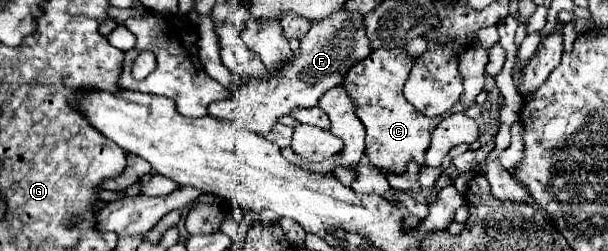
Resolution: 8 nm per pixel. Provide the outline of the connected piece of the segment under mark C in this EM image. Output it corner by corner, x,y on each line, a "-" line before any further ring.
376,49
366,59
358,61
346,77
344,89
354,97
358,105
358,117
366,127
366,153
374,167
386,171
404,171
408,161
424,165
424,151
430,145
430,135
442,117
430,119
418,113
404,97
402,87
414,65
414,57
406,49

